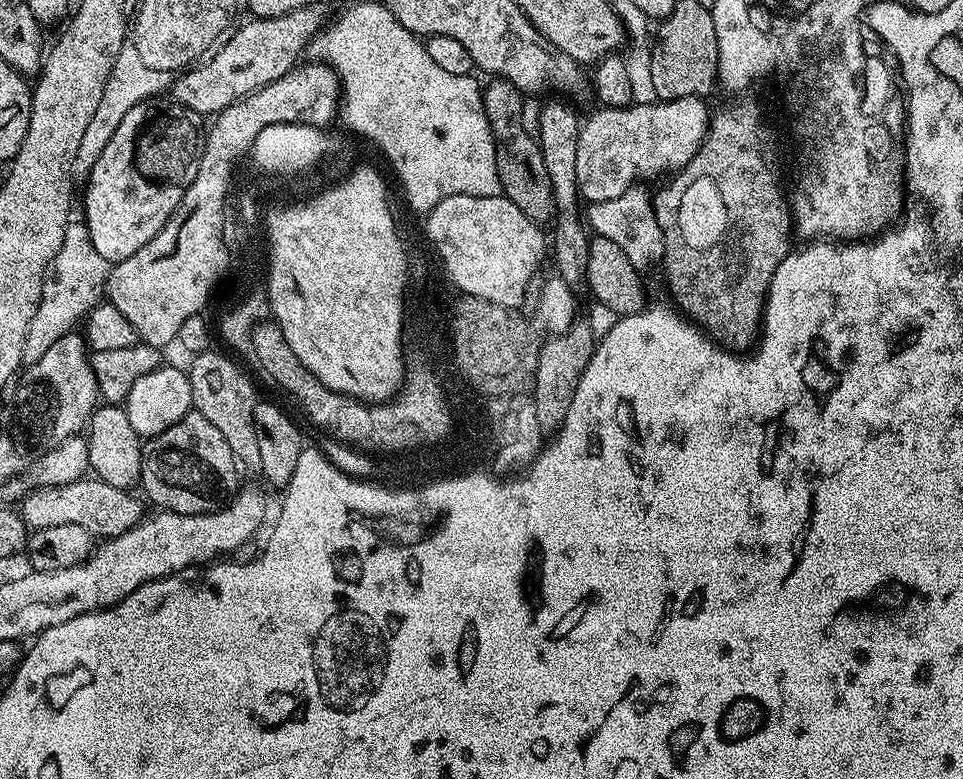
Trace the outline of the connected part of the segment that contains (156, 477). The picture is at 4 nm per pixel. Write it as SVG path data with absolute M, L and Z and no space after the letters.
M193 410L174 422L170 430L162 430L162 434L143 441L140 449L139 483L144 484L143 495L148 495L161 509L183 516L200 516L225 507L235 497L238 491L236 468L238 469L238 461L226 438L222 438L222 433L216 429L214 422L209 422L200 412Z

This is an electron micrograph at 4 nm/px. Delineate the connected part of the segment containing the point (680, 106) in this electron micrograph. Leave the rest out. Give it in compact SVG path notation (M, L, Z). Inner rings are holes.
M680 94L677 100L664 100L650 104L636 104L625 108L597 107L592 117L580 125L578 158L576 159L576 186L581 197L601 204L618 198L633 187L635 176L660 176L663 172L685 168L700 149L708 134L710 109L696 94Z

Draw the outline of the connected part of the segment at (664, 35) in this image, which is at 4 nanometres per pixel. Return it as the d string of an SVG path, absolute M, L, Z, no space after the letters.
M682 2L663 21L658 52L658 80L661 85L676 90L692 90L695 84L708 84L717 79L716 67L720 58L718 38L715 37L714 18L707 7L687 8Z

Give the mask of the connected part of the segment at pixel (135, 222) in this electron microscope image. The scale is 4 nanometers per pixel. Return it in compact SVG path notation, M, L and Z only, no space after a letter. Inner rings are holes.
M149 98L126 110L126 118L118 122L118 130L114 130L106 150L102 150L98 162L94 162L92 173L86 178L88 189L84 192L82 220L88 225L94 250L98 250L98 254L110 262L125 260L130 258L130 254L142 250L142 246L146 246L146 242L150 242L150 238L154 238L154 234L166 226L182 202L184 193L197 183L201 175L202 128L200 132L200 124L196 121L199 119L191 108L185 108L183 104L171 99L160 99Z

